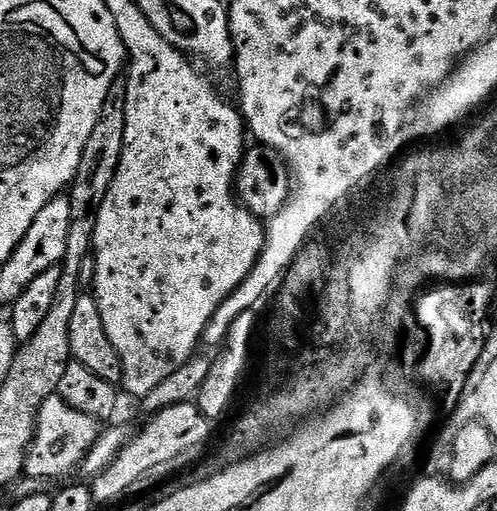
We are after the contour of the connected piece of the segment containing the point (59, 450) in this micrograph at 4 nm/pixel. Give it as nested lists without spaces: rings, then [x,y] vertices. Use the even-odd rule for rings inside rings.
[[[56,394],[48,397],[44,406],[40,406],[36,430],[26,455],[25,475],[31,480],[45,482],[58,480],[69,472],[77,473],[84,458],[96,446],[99,435],[100,421],[92,418],[92,414],[80,414],[80,410],[68,406],[68,402]]]

